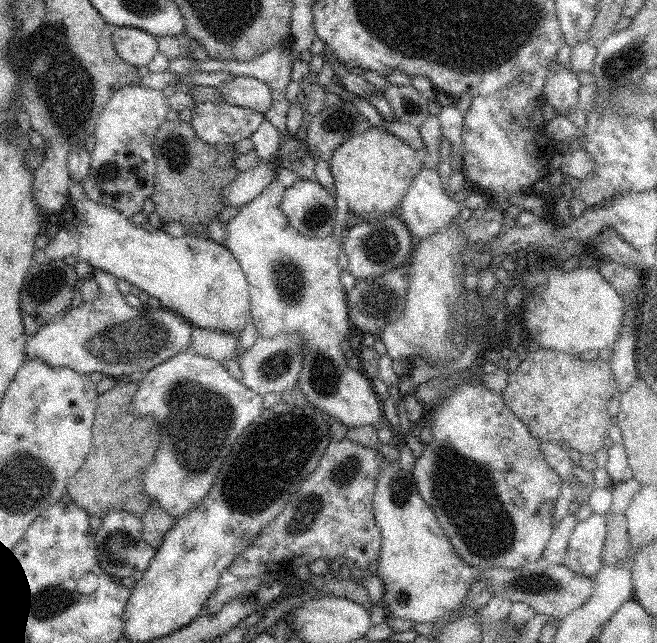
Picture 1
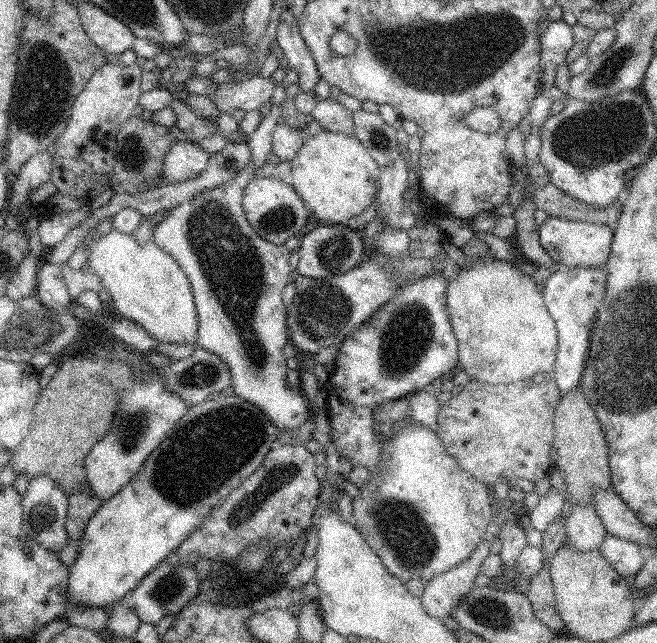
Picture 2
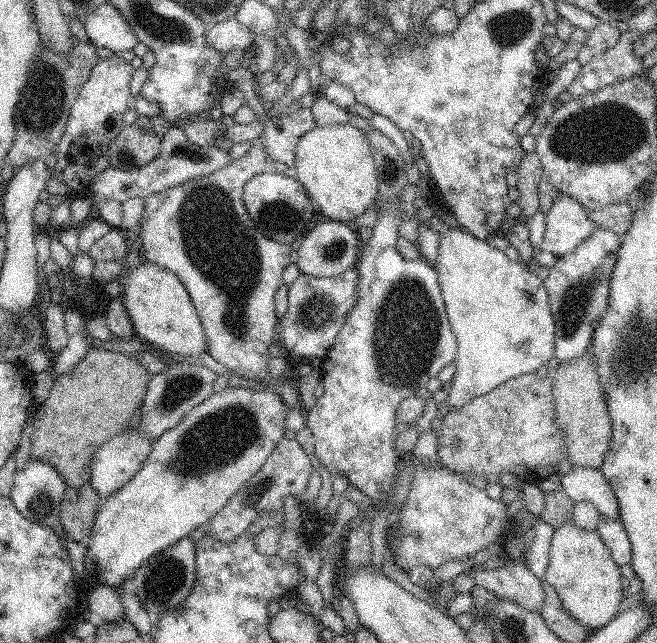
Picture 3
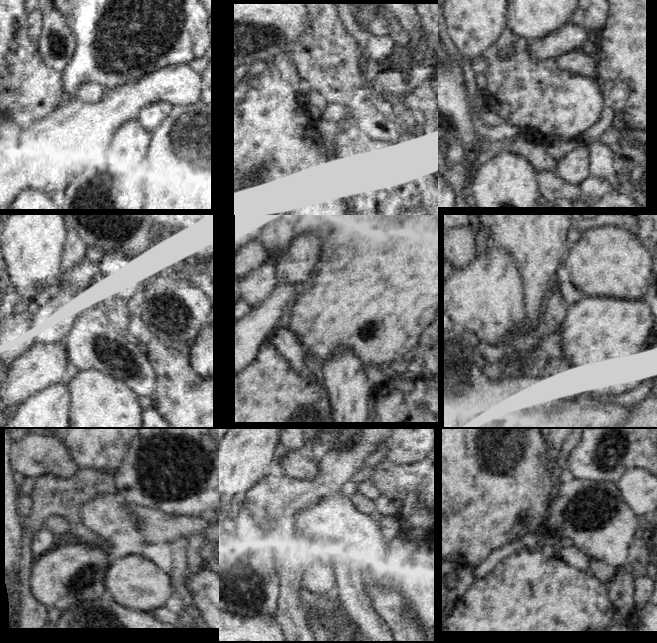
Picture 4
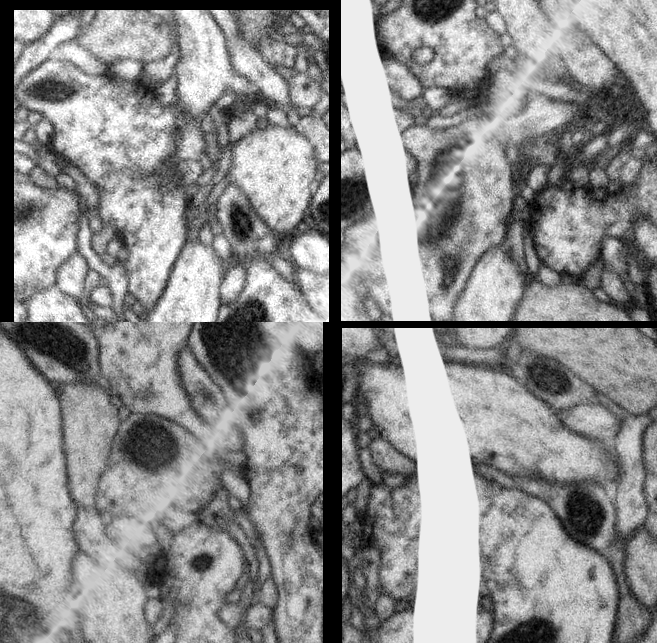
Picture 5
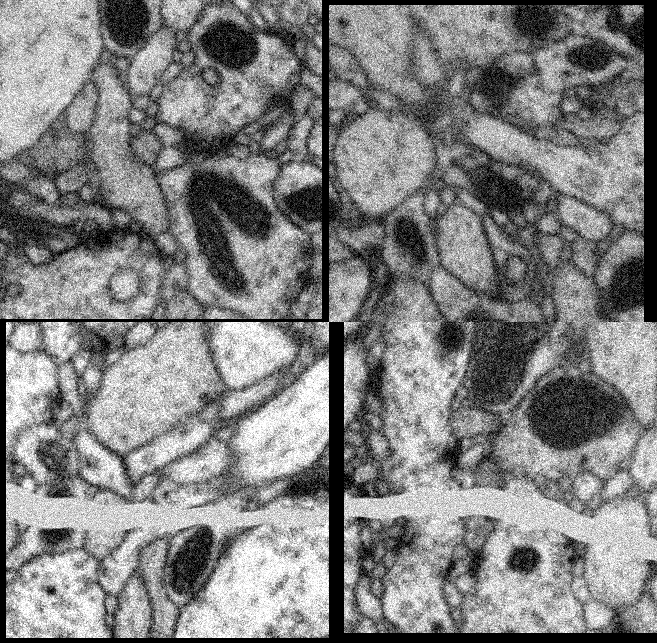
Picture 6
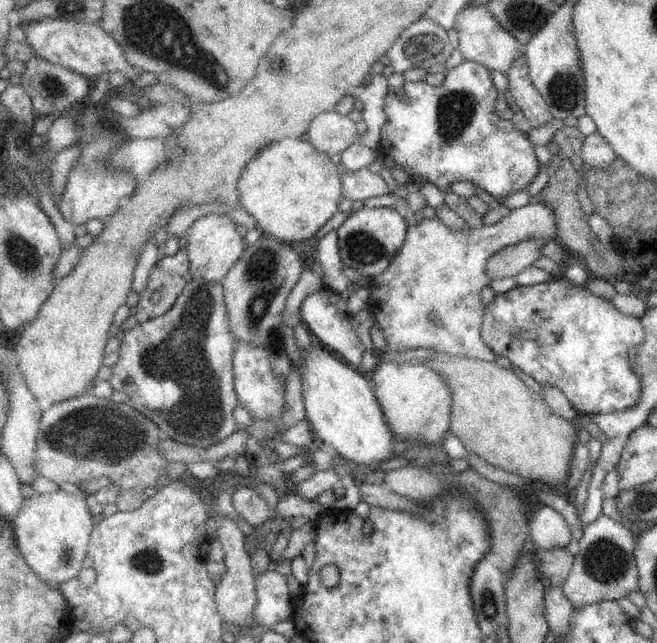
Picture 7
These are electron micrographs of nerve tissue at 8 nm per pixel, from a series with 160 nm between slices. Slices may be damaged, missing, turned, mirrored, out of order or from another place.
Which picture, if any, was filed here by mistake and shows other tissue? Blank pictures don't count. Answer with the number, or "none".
4

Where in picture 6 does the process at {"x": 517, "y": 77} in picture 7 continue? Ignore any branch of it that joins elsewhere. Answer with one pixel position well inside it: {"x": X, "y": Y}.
{"x": 146, "y": 66}

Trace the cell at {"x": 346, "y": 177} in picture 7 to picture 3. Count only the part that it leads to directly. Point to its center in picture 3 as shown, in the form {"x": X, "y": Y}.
{"x": 279, "y": 138}

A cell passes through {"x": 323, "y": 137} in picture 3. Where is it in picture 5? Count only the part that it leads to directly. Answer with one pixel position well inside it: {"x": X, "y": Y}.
{"x": 277, "y": 166}

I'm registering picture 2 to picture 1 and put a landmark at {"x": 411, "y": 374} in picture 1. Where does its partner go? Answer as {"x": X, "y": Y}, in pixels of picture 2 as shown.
{"x": 352, "y": 387}

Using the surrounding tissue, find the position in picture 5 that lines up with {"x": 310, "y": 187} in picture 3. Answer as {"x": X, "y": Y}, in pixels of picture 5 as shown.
{"x": 312, "y": 191}

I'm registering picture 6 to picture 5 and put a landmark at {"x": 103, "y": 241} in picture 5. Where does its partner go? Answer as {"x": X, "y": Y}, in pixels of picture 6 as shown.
{"x": 551, "y": 208}

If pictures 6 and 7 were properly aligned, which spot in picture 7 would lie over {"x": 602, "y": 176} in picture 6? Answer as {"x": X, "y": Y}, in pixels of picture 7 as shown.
{"x": 76, "y": 169}

